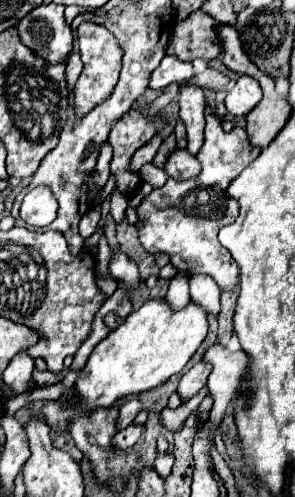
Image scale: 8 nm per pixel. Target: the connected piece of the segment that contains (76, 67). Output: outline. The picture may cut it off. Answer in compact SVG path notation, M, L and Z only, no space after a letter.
M74 44L72 52L70 52L70 56L68 56L68 62L66 62L66 76L68 76L68 88L70 88L70 92L74 90L76 78L82 74L82 68L84 68L84 64L82 64L80 54L78 54L78 50L76 50L76 44Z

